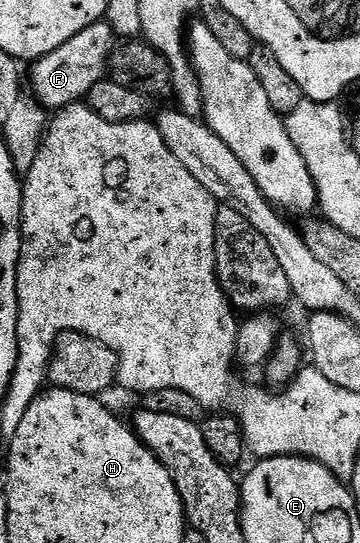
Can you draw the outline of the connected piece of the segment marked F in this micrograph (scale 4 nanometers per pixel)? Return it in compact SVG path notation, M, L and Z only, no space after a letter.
M97 22L74 34L70 42L62 42L58 50L50 50L50 54L40 57L31 65L32 96L35 102L45 110L64 110L69 104L83 101L89 90L99 80L105 79L108 57L111 56L113 47L111 26L108 22Z

